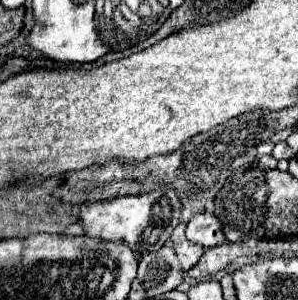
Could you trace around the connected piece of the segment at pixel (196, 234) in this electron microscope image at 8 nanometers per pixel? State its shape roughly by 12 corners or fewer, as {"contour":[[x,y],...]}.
{"contour":[[198,214],[186,238],[204,248],[226,242],[214,214]]}

